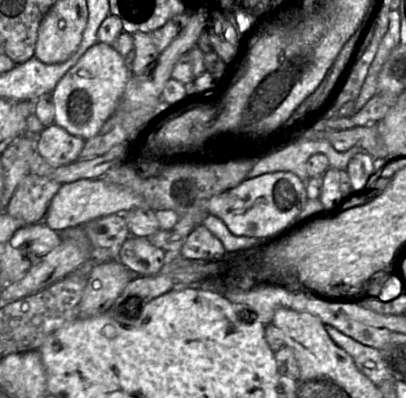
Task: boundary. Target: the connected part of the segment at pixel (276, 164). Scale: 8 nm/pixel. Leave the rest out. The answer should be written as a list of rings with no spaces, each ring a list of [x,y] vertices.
[[[328,140],[299,141],[277,152],[259,159],[247,179],[254,178],[260,173],[290,171],[296,174],[303,182],[309,178],[306,164],[308,159],[317,153],[324,154],[330,160],[331,168],[337,169],[337,159],[346,159],[358,153],[357,148],[340,152]]]

